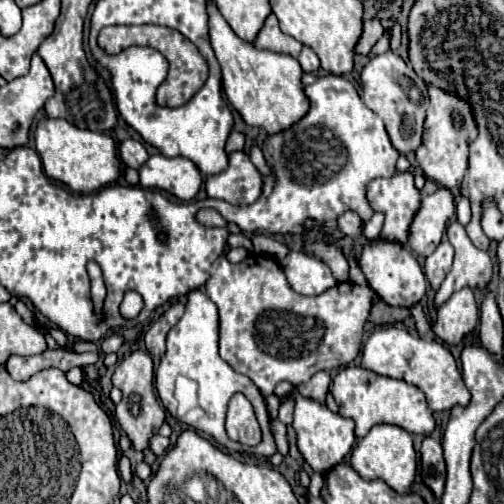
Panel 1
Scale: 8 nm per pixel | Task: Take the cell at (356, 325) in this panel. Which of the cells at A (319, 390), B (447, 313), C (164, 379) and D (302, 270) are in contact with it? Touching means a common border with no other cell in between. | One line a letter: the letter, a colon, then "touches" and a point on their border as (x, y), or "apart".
A: touches (313, 375)
B: apart
C: touches (218, 347)
D: touches (300, 293)

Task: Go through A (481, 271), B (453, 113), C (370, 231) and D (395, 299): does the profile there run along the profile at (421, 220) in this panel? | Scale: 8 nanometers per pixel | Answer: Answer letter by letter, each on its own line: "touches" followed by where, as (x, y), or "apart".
A: touches (446, 226)
B: touches (447, 187)
C: apart
D: touches (413, 252)

